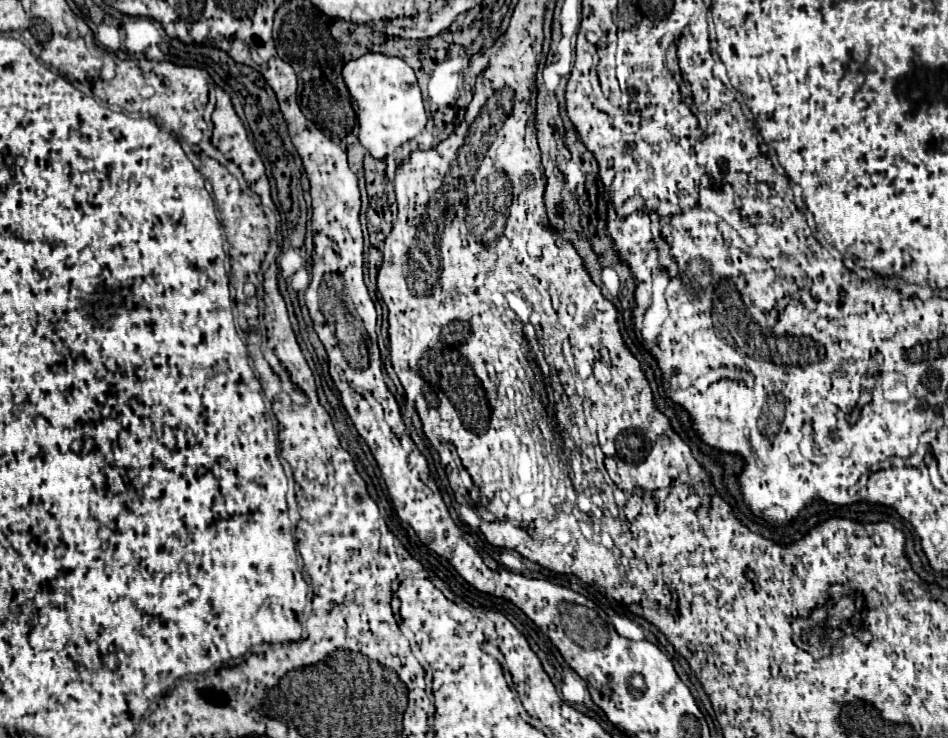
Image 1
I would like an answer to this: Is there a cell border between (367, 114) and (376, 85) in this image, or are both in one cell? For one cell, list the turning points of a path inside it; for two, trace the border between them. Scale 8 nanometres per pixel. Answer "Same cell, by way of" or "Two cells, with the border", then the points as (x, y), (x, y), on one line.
Same cell, by way of (372, 100)

